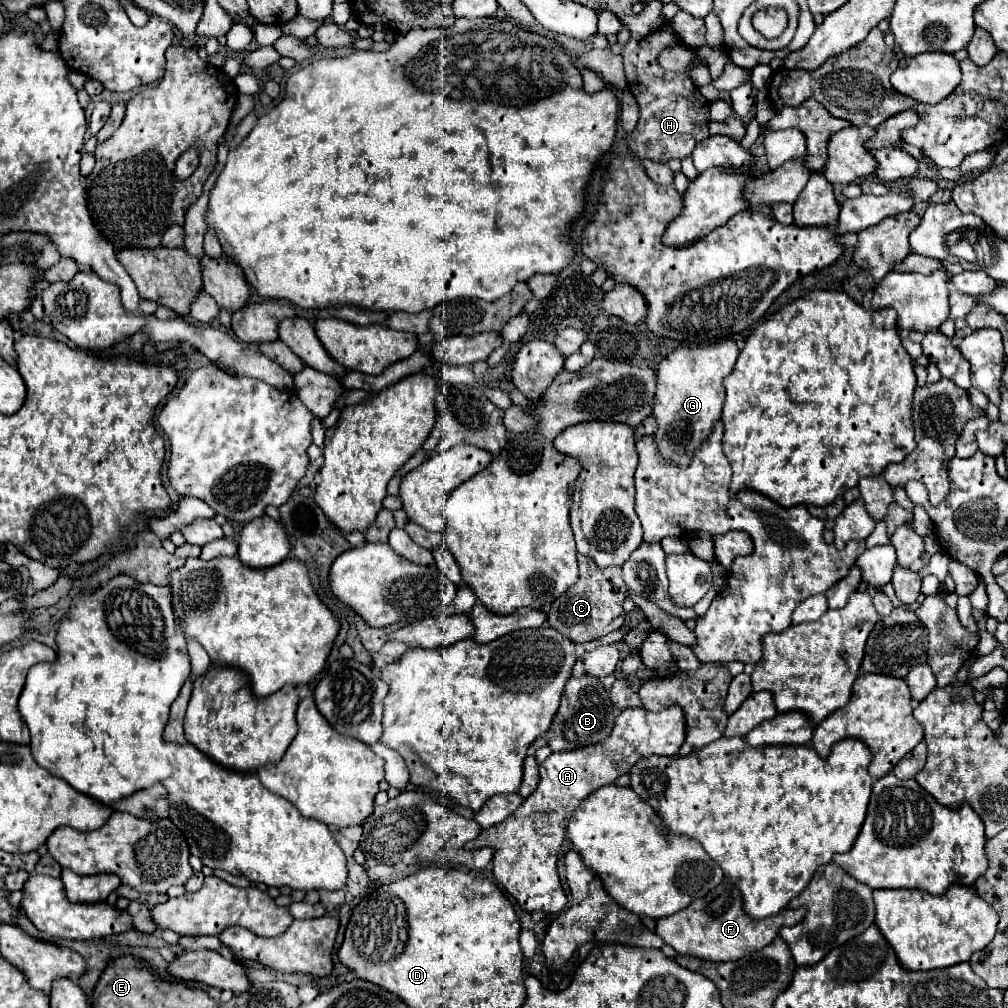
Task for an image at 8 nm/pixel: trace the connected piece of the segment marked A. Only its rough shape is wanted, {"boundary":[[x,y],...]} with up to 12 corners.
{"boundary":[[680,707],[624,709],[602,743],[552,753],[538,789],[464,849],[526,913],[560,913],[574,809],[650,755],[676,757]]}

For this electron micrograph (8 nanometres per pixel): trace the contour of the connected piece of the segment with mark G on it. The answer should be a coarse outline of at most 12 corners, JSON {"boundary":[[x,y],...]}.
{"boundary":[[680,345],[656,369],[656,449],[688,467],[722,417],[738,345]]}

